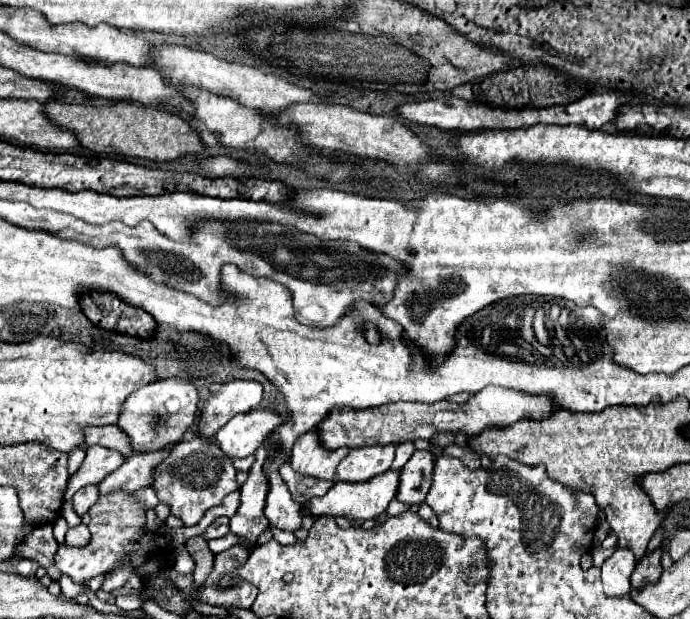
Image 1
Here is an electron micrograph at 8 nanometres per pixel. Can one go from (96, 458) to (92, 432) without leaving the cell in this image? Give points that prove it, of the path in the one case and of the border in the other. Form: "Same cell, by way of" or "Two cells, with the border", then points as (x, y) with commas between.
Two cells, with the border (86, 446), (100, 445), (101, 447), (106, 447), (107, 449), (114, 449), (115, 451), (119, 451), (119, 453), (122, 453), (126, 458)

